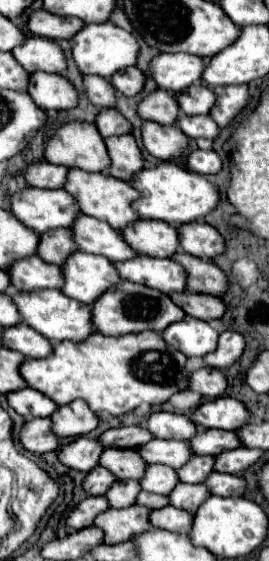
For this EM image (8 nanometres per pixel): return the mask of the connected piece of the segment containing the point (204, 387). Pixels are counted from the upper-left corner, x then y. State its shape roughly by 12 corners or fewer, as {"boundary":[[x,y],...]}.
{"boundary":[[220,368],[192,372],[190,390],[204,398],[224,394],[228,382]]}

